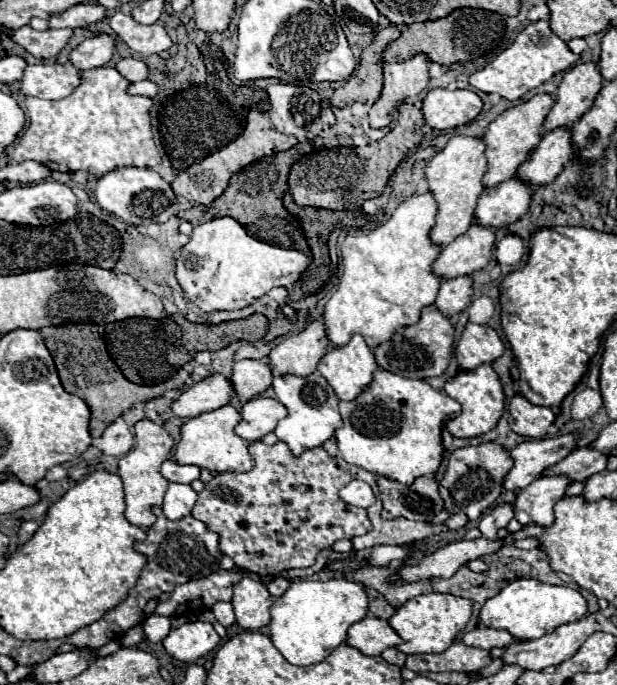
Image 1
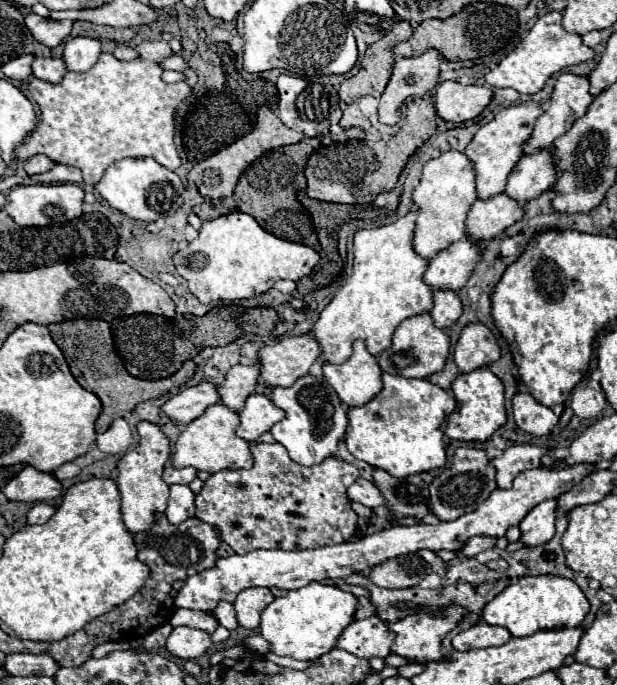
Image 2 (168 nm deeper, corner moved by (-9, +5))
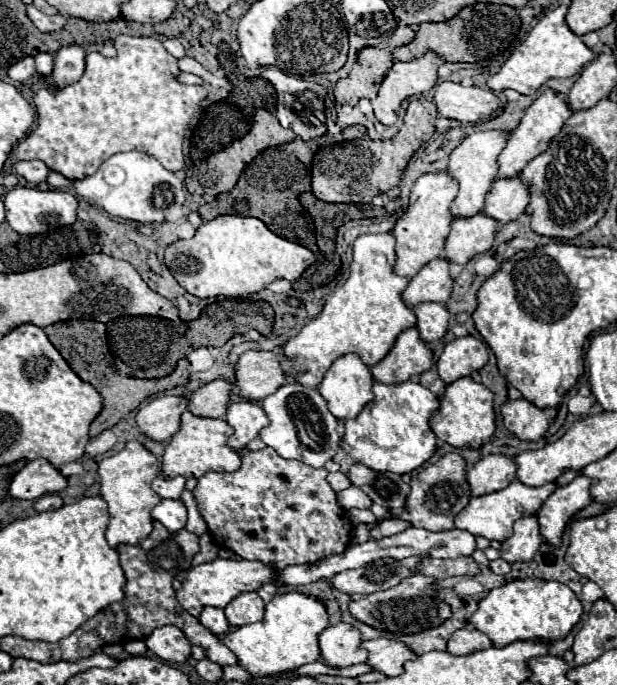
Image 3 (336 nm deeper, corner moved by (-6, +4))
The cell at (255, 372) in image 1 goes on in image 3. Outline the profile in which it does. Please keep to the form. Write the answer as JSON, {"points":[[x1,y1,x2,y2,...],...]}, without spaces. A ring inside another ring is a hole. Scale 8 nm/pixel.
{"points":[[215,379,207,385,201,385,187,401,187,411,197,417,221,419,227,413,229,397,233,391,233,383,227,379]]}

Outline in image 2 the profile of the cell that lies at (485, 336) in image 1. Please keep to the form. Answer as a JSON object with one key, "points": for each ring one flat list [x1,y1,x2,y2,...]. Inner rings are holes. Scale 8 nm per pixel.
{"points":[[482,322,468,324,454,348,454,360,460,372,472,372,476,368,488,366,502,356,500,344,494,332]]}

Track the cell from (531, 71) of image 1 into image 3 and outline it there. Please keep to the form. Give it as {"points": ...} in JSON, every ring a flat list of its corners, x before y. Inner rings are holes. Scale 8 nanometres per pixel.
{"points":[[559,5,531,29,527,39,519,45,519,49,503,63,501,71,493,75,487,85,493,91,505,91,505,89,515,89,521,95,533,95,545,81,549,79,567,79,579,73,587,63,595,59,595,53,569,29,565,23,565,13,567,7]]}

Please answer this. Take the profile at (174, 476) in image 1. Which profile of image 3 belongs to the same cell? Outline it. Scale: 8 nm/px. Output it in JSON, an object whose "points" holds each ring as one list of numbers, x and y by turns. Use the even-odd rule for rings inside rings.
{"points":[[157,475,151,487,163,499,179,499,181,493,183,493,183,489,185,489,185,477,165,479,163,475]]}

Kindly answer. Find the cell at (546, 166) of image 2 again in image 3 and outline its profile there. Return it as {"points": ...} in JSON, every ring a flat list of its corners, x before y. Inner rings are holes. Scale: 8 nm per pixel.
{"points":[[519,177,499,179,493,183,491,191,485,197,483,213,499,223,509,223,517,219,527,205,529,205,529,191,519,181]]}

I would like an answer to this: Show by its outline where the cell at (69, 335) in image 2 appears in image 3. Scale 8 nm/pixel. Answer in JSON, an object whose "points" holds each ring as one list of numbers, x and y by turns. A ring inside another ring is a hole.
{"points":[[71,319,71,321,61,321,61,323,53,323,53,325,45,327,45,333,47,333,49,341,57,347,57,351,63,355,63,359,69,363,69,367,83,381,89,381,99,391,99,395,103,397,103,409,95,417,95,421,91,423,91,429,89,429,91,437,99,435,105,429,111,429,125,415,129,415,133,409,137,409,141,405,141,401,145,401,147,397,151,397,159,391,167,391,167,389,173,389,177,385,187,385,189,383,189,361,187,359,179,359,175,371,171,375,163,377,163,379,121,377,117,373,117,369,113,369,113,365,109,365,109,347,107,347,107,335,105,335,105,325,103,323]]}

